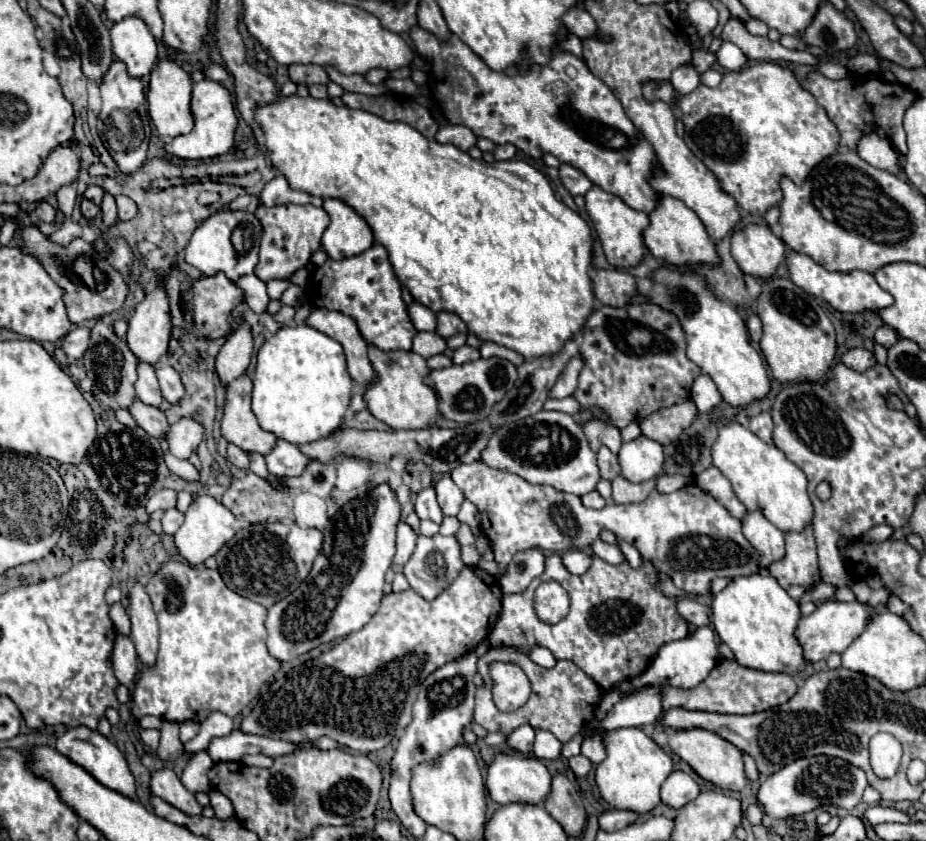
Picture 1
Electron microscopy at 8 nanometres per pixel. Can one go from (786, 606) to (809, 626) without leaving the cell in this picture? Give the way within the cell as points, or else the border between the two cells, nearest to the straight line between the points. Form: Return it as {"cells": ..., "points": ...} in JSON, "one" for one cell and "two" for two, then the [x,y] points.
{"cells":"two","points":[[803,616],[797,624],[793,636],[797,639],[797,644],[801,646],[804,659],[807,662]]}

